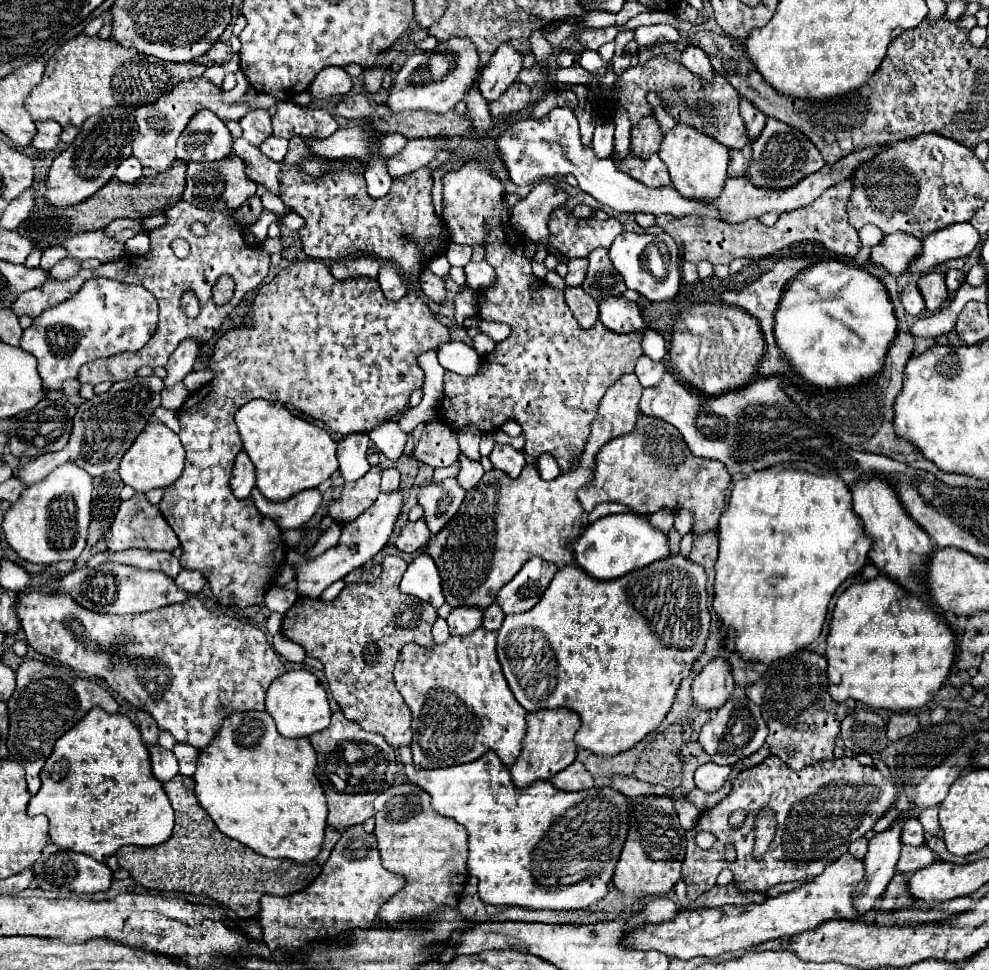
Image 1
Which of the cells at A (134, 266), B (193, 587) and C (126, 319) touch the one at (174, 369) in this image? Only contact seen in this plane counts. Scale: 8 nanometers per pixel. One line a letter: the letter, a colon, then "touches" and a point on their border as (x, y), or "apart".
A: touches (178, 344)
B: apart
C: apart

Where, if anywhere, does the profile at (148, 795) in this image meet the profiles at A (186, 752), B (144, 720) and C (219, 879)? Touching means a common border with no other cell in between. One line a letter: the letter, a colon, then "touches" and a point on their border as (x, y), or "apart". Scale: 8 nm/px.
A: apart
B: touches (141, 735)
C: touches (143, 846)

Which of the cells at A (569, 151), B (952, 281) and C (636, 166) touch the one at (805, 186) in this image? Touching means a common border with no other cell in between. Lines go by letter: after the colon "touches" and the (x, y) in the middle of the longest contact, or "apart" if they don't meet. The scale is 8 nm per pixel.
A: touches (717, 208)
B: apart
C: apart

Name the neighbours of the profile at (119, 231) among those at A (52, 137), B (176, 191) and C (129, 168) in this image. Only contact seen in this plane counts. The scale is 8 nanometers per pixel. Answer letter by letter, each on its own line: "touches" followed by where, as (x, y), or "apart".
A: apart
B: touches (120, 218)
C: apart

